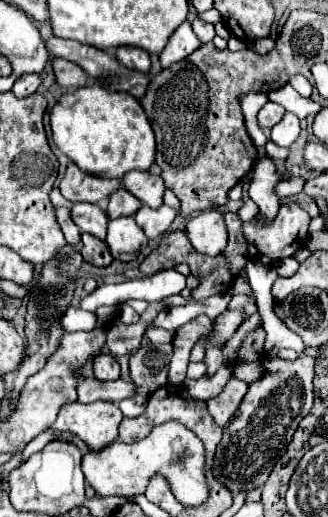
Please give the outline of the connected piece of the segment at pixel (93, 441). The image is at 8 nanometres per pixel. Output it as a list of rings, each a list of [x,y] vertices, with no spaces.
[[[73,401],[61,407],[53,431],[71,431],[87,443],[89,449],[101,449],[117,439],[117,429],[123,419],[121,409],[109,401],[79,403]]]

